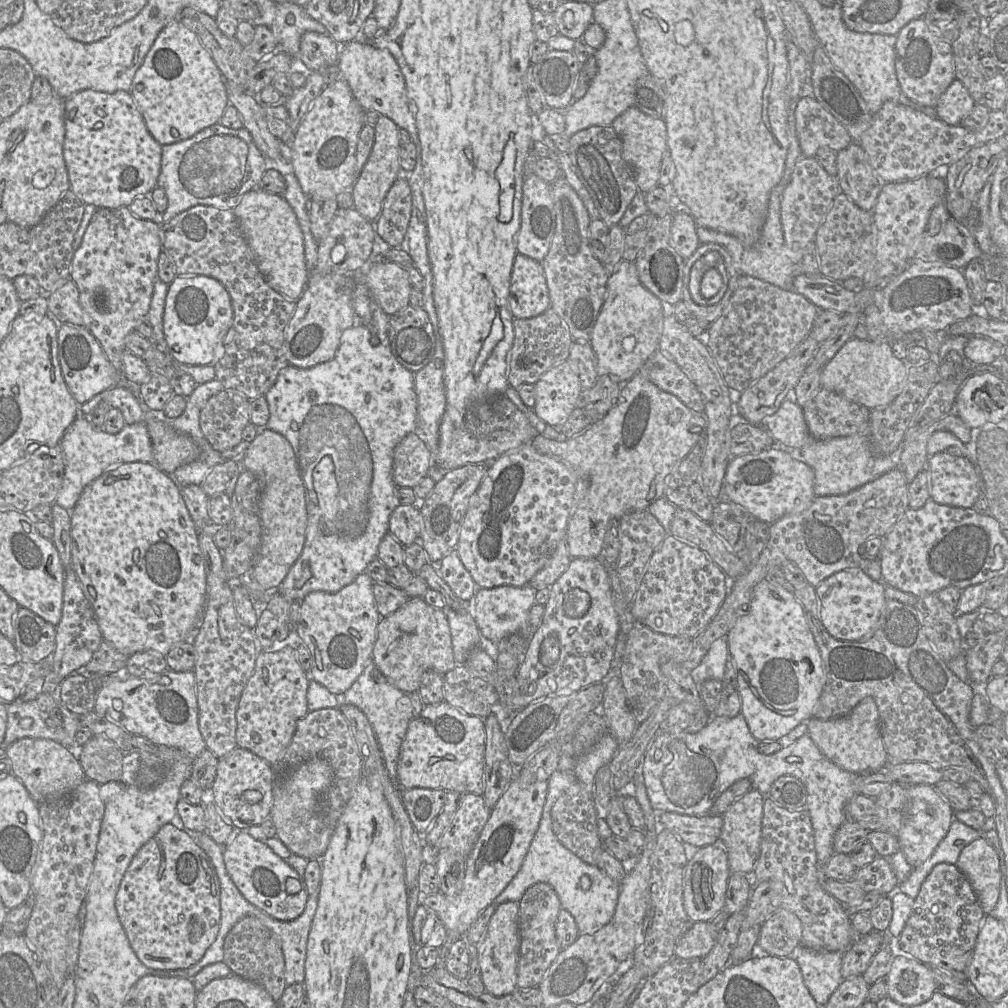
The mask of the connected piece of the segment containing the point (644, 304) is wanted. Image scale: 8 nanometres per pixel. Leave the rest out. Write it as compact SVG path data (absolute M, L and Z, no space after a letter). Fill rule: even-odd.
M621 261L609 277L605 301L589 339L596 356L599 375L608 375L619 384L623 384L639 371L647 359L659 350L664 319L662 309L663 302L641 283L634 262Z

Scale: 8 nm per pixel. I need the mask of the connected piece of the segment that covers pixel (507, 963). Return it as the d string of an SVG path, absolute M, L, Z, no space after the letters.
M509 901L497 906L478 946L480 976L486 992L496 996L514 994L517 990L517 966L520 950L519 903Z

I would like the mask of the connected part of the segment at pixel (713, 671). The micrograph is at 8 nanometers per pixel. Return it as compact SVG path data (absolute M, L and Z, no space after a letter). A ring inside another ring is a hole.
M726 636L720 637L711 644L700 664L690 672L695 683L708 679L721 681L725 675L729 658L727 638Z

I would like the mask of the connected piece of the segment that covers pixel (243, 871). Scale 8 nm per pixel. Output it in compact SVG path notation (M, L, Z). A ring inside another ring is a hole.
M233 830L229 843L222 847L227 873L248 902L280 921L291 921L302 914L309 896L303 877L266 844L254 839L246 831ZM288 878L298 880L303 888L296 894L289 894L286 891Z

